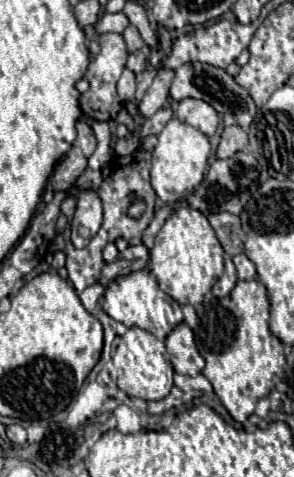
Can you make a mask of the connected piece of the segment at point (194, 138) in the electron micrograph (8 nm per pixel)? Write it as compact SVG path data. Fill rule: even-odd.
M173 117L159 135L159 143L153 149L153 167L151 167L151 185L157 197L165 203L179 201L195 191L195 187L203 181L207 159L211 153L211 145L207 135L199 133L195 127L181 123Z

